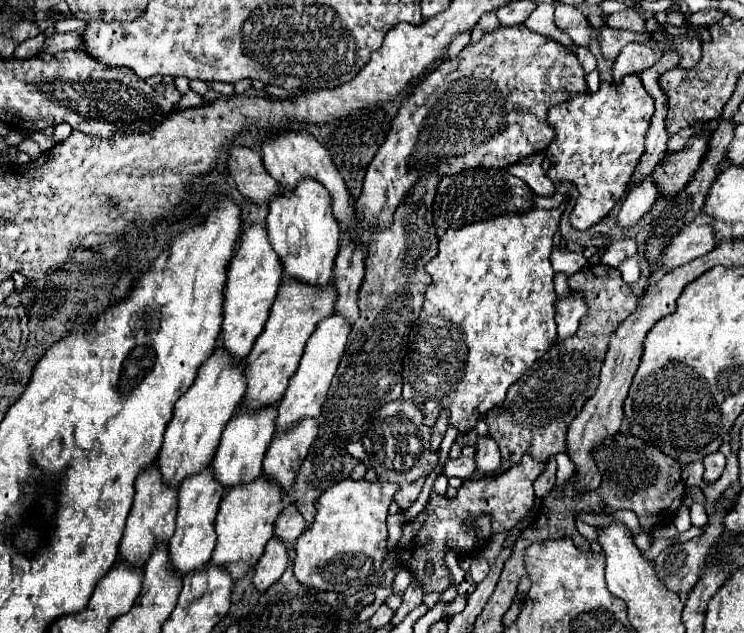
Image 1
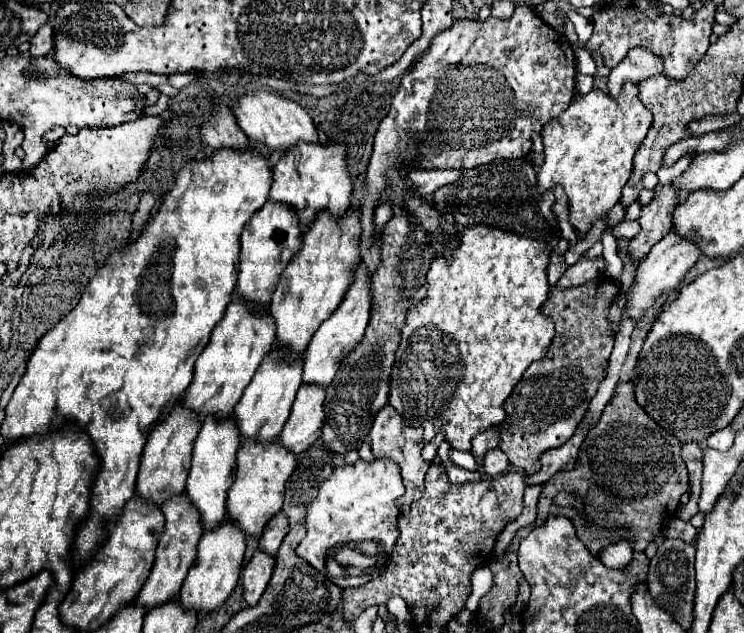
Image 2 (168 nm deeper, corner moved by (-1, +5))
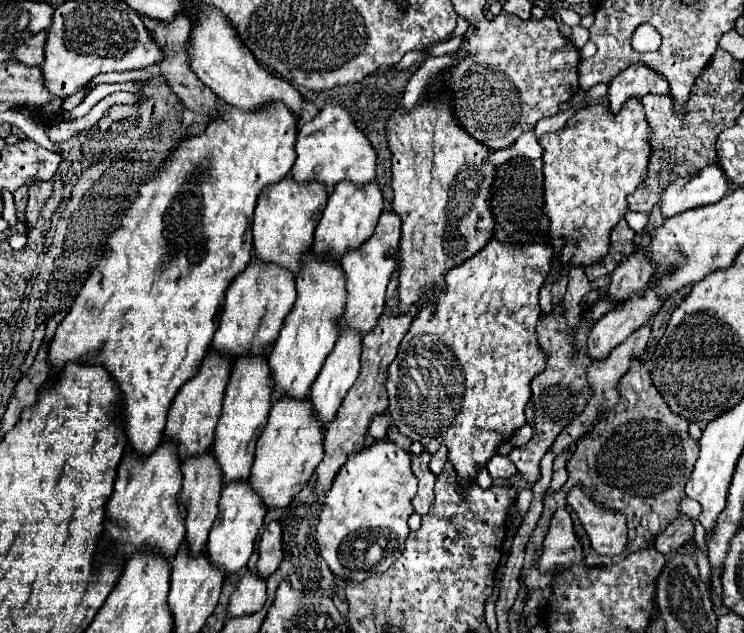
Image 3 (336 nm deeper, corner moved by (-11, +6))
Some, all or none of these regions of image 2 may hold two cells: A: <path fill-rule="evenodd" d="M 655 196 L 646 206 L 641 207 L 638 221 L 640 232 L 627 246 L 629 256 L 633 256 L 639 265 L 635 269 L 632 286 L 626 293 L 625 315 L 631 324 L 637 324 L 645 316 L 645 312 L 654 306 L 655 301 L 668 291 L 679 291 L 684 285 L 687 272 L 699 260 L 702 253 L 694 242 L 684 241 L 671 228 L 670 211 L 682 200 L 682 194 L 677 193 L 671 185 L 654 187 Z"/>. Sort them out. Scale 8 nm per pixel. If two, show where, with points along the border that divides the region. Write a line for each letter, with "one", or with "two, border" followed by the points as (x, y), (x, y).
A: two, border (671, 228), (654, 245), (640, 262)

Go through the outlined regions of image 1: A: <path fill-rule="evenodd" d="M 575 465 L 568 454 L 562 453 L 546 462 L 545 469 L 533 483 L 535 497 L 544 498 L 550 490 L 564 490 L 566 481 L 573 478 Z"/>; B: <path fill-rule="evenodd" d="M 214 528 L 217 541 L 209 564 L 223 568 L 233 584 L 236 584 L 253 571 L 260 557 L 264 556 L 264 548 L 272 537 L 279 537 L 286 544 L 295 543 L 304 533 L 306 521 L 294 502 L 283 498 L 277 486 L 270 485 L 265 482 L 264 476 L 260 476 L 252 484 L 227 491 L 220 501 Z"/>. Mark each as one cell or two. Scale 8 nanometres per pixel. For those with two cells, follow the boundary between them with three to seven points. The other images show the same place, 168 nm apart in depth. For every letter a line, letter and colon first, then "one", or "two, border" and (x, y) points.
A: two, border (555, 458), (556, 472), (553, 489)
B: two, border (286, 500), (273, 523), (273, 533), (275, 535)

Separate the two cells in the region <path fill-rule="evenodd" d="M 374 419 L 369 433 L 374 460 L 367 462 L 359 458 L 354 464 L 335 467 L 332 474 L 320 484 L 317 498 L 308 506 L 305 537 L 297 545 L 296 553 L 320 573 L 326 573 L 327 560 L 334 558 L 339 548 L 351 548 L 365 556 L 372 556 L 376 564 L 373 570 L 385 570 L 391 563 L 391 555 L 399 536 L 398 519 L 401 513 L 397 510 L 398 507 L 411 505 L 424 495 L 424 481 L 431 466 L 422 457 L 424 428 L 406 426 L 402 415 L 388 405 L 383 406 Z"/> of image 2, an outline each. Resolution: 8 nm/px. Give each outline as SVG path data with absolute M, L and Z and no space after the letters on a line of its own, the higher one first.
M388 405L383 406L377 413L377 418L374 419L375 422L373 422L369 433L373 455L375 455L375 458L387 457L397 463L406 491L396 501L396 505L398 507L402 507L404 504L411 505L413 502L419 501L424 495L424 481L427 471L429 471L431 466L431 463L422 457L424 428L406 426L402 415L395 411L392 406Z
M383 457L367 462L359 458L354 464L337 466L319 486L317 498L306 512L305 537L296 553L315 570L326 573L327 560L334 558L339 548L351 548L375 558L373 570L380 572L391 563L391 555L399 536L399 513L396 501L405 494L400 468Z

